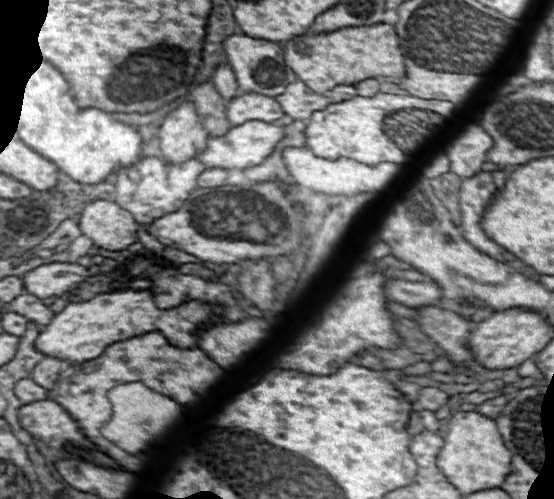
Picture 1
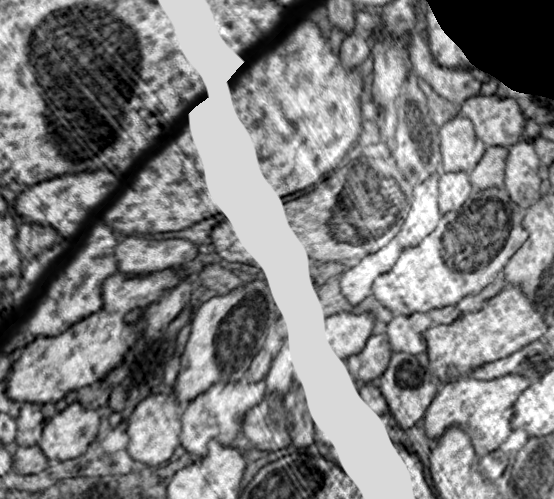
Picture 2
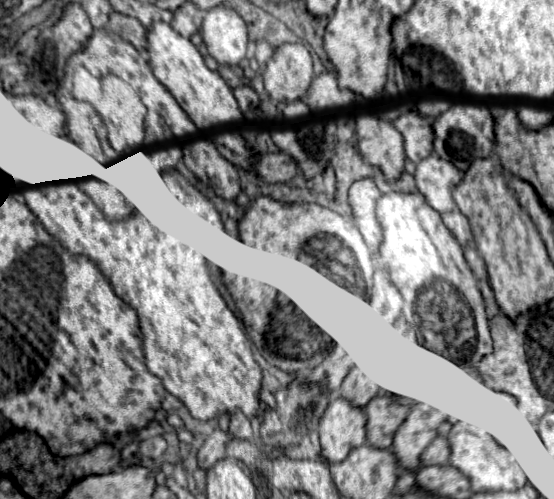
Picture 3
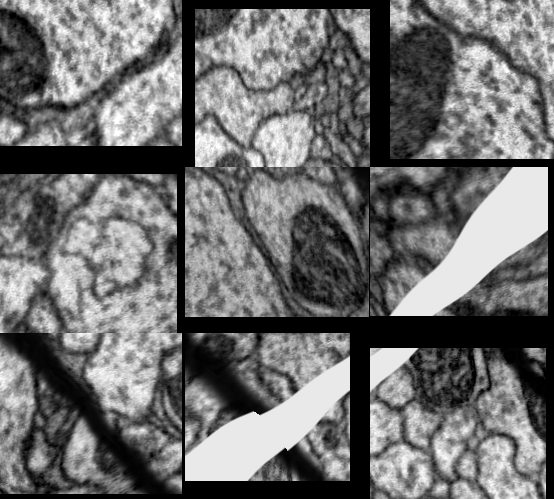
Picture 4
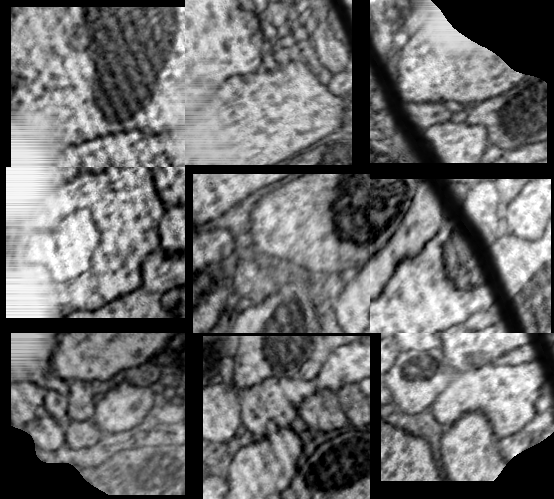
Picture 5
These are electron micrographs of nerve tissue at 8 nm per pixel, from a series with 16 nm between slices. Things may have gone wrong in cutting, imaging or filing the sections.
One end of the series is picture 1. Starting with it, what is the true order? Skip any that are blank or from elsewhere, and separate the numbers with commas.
1, 5, 2, 3, 4

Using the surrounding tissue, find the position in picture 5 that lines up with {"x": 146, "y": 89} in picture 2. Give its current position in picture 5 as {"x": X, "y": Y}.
{"x": 177, "y": 60}

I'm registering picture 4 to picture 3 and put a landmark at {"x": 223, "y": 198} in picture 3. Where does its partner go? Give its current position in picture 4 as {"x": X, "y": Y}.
{"x": 226, "y": 171}

